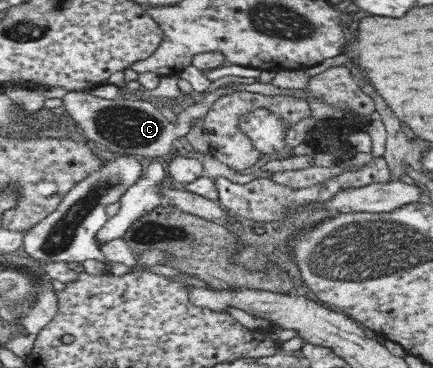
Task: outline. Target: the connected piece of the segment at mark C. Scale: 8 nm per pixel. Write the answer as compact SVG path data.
M258 81L250 85L229 83L226 86L221 86L215 92L206 95L202 102L198 102L194 106L188 106L179 114L172 116L163 112L153 100L130 100L128 97L105 100L104 98L94 97L86 91L68 91L62 100L68 116L72 119L73 126L76 127L83 139L94 141L101 148L116 154L126 154L138 158L144 156L168 158L174 153L172 150L174 140L184 139L185 135L192 130L192 120L204 118L218 98L234 92L252 92L253 94L264 94L264 96L286 94L286 96L304 98L310 104L311 115L317 121L339 119L345 113L344 110L334 109L327 105L322 99L316 99L308 90L280 89L272 84L259 83Z

